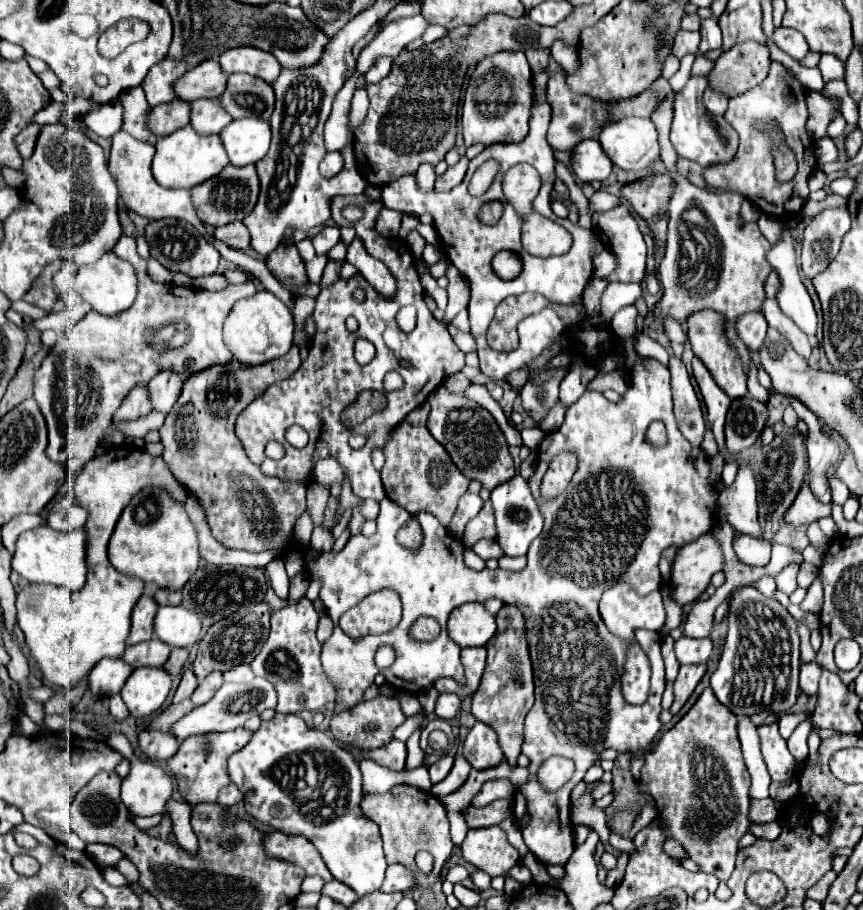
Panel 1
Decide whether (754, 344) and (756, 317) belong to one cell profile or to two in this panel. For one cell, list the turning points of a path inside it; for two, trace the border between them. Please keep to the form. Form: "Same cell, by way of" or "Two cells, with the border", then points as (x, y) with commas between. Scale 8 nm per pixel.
Same cell, by way of (752, 339)

